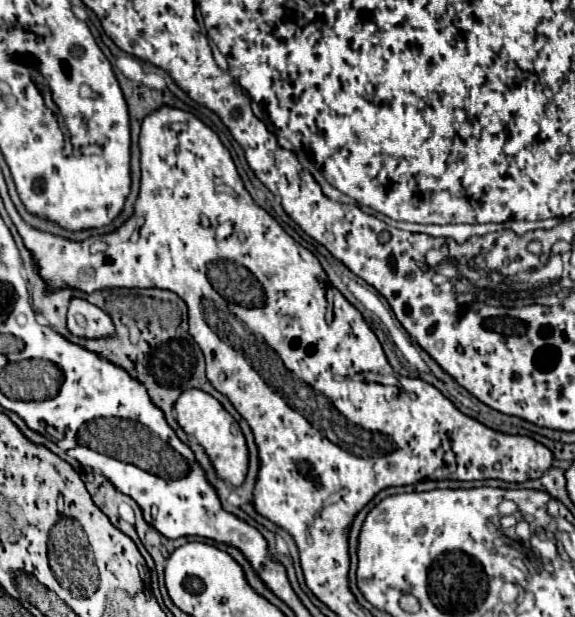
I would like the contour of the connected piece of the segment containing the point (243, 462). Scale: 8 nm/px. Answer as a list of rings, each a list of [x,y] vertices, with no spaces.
[[[187,390],[183,392],[177,402],[175,402],[175,412],[177,412],[177,424],[185,430],[187,436],[195,436],[197,442],[205,448],[205,454],[209,456],[217,476],[233,486],[241,486],[247,474],[247,446],[245,446],[245,438],[241,434],[239,424],[235,422],[235,418],[207,392],[203,390]]]

